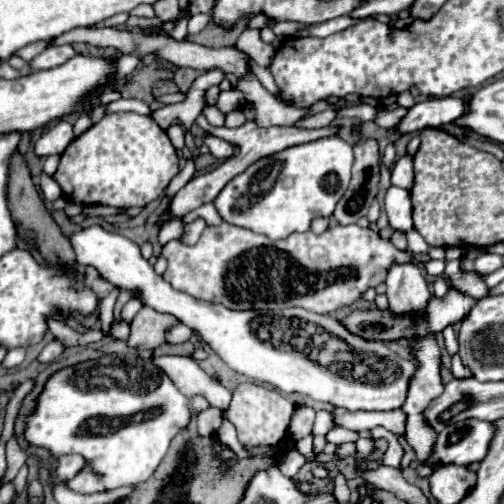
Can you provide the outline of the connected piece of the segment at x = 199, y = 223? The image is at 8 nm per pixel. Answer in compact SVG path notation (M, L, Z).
M196 219L192 223L184 223L182 237L178 241L182 241L184 245L196 245L204 229L206 229L206 221L204 219Z

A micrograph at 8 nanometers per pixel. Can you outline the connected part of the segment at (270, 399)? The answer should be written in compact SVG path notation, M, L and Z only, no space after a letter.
M242 383L234 389L232 401L228 409L224 411L224 419L228 419L236 431L238 431L238 441L246 447L252 445L274 445L278 443L290 425L290 415L292 415L294 405L276 389L256 385L256 383Z

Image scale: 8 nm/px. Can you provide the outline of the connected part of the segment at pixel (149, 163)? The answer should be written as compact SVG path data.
M110 113L66 147L52 179L76 205L146 207L164 195L178 171L176 149L154 119L138 113Z

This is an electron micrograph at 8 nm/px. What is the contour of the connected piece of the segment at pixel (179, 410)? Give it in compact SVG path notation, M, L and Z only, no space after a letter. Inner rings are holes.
M104 355L94 361L64 367L48 377L42 393L36 399L36 409L26 417L24 439L28 445L46 449L52 457L52 467L58 465L60 457L80 453L86 459L86 465L66 481L66 487L76 493L92 495L146 481L164 459L174 435L188 425L190 415L190 399L182 395L172 379L150 359L120 359L114 355Z

